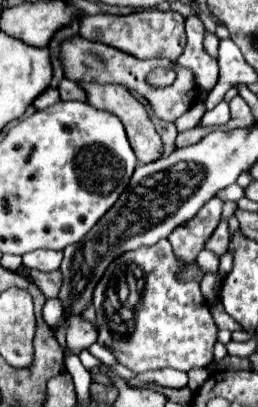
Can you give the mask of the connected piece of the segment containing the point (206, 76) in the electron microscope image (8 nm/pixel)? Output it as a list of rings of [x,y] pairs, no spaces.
[[[186,18],[186,34],[188,44],[176,64],[192,70],[196,86],[210,92],[218,81],[219,67],[217,60],[210,58],[210,54],[204,50],[204,22],[200,18]]]

